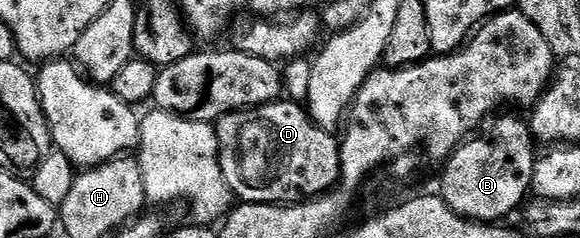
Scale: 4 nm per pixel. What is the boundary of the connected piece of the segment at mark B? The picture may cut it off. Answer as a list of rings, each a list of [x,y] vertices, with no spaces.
[[[512,114],[496,117],[489,117],[479,133],[461,142],[442,166],[440,197],[454,212],[474,222],[507,219],[504,217],[511,210],[517,211],[525,203],[532,188],[538,154],[532,151],[534,139],[529,123]]]

